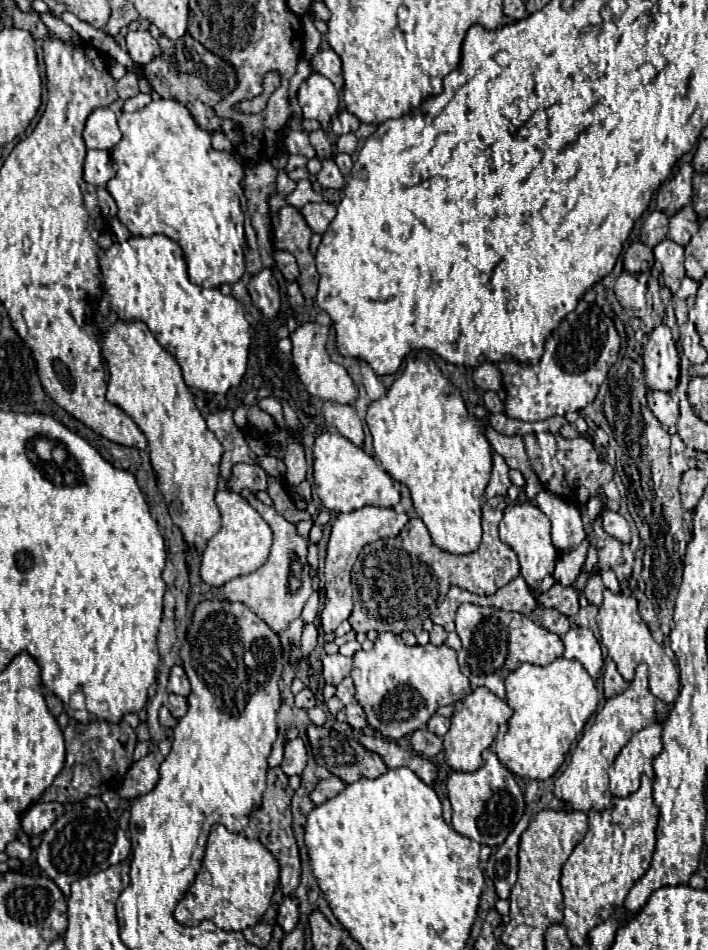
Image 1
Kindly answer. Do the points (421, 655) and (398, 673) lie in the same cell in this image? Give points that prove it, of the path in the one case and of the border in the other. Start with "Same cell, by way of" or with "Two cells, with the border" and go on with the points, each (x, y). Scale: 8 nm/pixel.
Same cell, by way of (411, 665)

